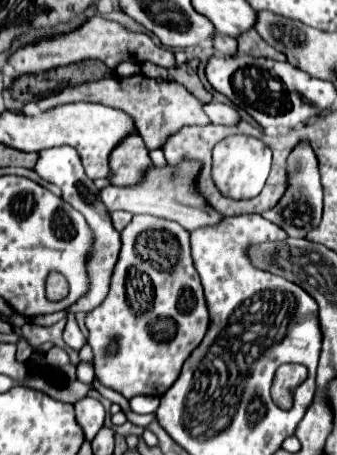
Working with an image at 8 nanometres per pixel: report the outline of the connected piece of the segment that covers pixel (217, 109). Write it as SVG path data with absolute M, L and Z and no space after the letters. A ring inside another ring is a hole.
M225 98L224 103L208 103L208 105L204 105L206 107L206 115L210 117L210 121L212 123L220 123L220 125L236 125L238 121L242 121L242 117L240 117L240 113L234 109L234 107L230 107L233 105L228 98Z

